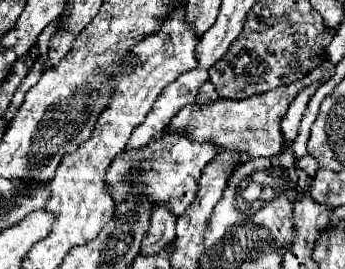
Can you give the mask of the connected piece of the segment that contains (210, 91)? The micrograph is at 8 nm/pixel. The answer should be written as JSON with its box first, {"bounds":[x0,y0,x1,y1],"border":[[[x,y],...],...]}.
{"bounds":[196,82,219,104],"border":[[[207,82],[207,84],[201,88],[201,92],[199,92],[196,102],[198,104],[207,104],[207,102],[215,102],[215,100],[219,100],[219,94],[217,94],[215,86],[213,86],[211,82]]]}

